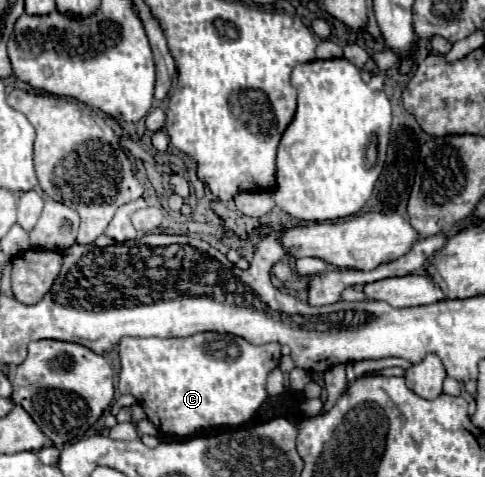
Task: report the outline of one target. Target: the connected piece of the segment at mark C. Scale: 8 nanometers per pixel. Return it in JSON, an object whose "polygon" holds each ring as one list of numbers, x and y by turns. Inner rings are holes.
{"polygon":[[198,332,186,338,122,338,118,344,120,354,120,380,118,390,132,394,144,408,148,420,168,436,188,438,196,430,214,426,240,426,254,418,266,394,266,376,280,362,280,344,268,342,254,346,234,334]]}

